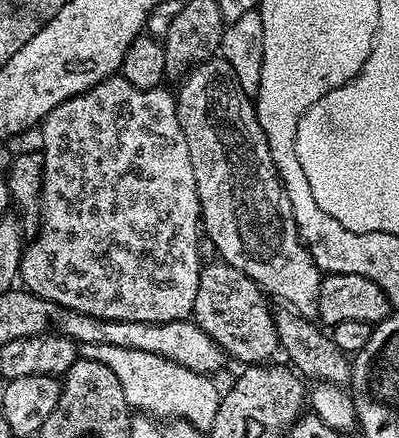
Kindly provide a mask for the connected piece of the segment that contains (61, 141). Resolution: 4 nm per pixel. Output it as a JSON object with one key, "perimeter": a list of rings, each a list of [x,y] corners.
{"perimeter":[[[120,76],[104,78],[99,84],[95,84],[87,92],[75,95],[74,98],[63,100],[63,104],[56,106],[50,114],[40,123],[41,145],[39,150],[45,156],[45,170],[41,178],[41,192],[39,195],[40,203],[40,221],[37,223],[35,233],[33,235],[33,243],[26,245],[21,252],[21,273],[19,282],[24,289],[30,294],[34,294],[36,298],[42,298],[48,302],[53,302],[57,306],[62,306],[68,310],[75,312],[83,312],[87,316],[95,316],[103,320],[123,320],[124,322],[184,322],[192,315],[193,305],[195,304],[195,292],[199,292],[199,276],[201,275],[201,267],[203,259],[197,251],[197,234],[199,238],[199,219],[201,216],[201,205],[199,204],[199,196],[195,188],[195,172],[191,168],[191,152],[187,152],[187,139],[183,137],[183,128],[179,128],[179,116],[177,115],[177,99],[172,89],[158,88],[156,90],[140,90],[135,88],[135,84],[127,84],[127,80]]]}

